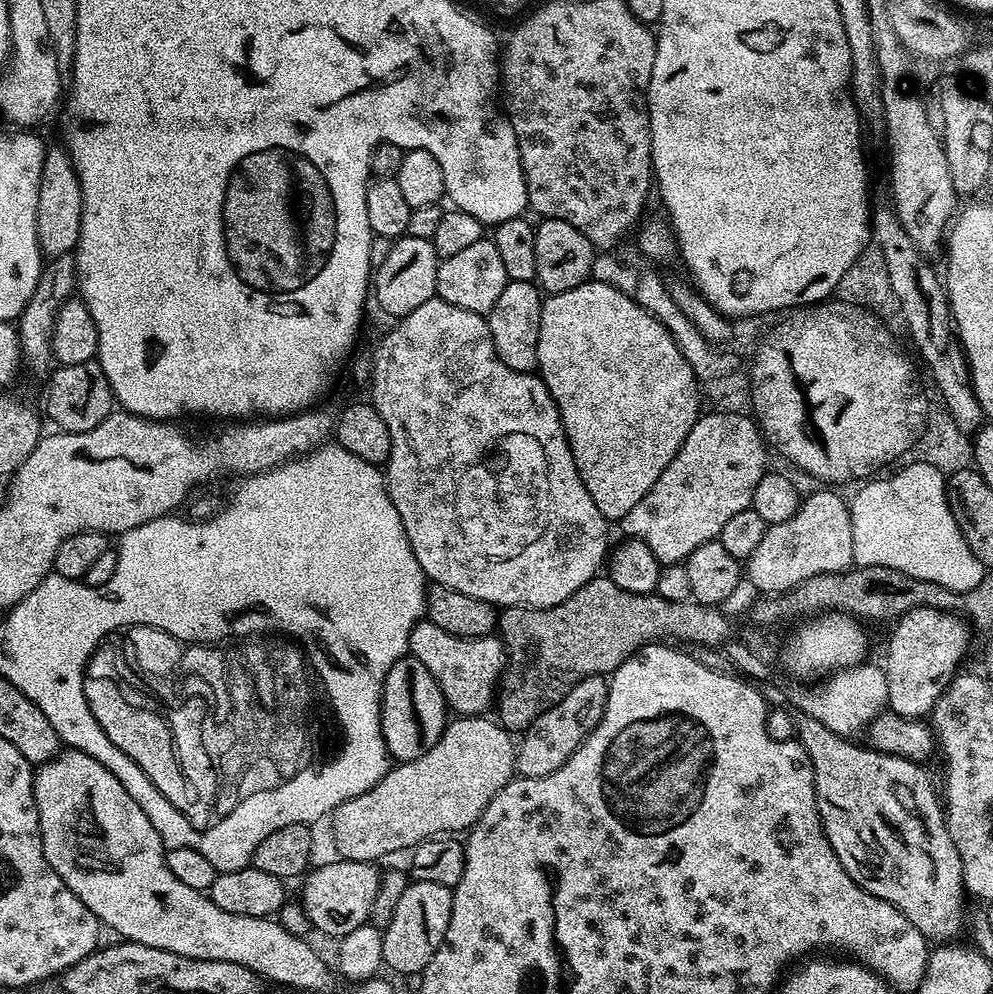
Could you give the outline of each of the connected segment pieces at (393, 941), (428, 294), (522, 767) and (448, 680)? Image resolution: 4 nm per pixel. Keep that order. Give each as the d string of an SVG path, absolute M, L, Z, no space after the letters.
M412 880L402 893L394 916L382 929L383 963L404 976L415 977L434 958L438 946L442 946L442 938L446 938L446 930L450 926L450 910L452 909L452 889L438 882L422 882Z
M403 235L393 239L390 255L382 266L374 269L374 300L391 318L402 318L410 310L418 310L422 302L430 302L436 296L440 255L434 250L431 240Z
M587 676L565 694L562 702L550 706L524 729L516 750L516 772L521 777L554 774L578 750L578 746L602 722L608 701L608 680L603 676Z
M424 618L411 631L408 651L430 670L430 674L434 674L434 682L438 682L449 709L457 717L484 716L487 708L489 711L493 707L498 683L506 667L506 649L499 635L458 638Z

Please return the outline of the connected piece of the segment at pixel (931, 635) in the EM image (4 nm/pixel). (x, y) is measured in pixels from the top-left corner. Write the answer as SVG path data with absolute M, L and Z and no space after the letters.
M922 607L904 613L891 625L891 628L892 637L888 640L888 657L882 661L889 686L887 707L899 716L927 717L938 702L938 698L946 690L946 686L952 681L952 677L961 671L960 663L968 652L969 625L959 615L944 612L941 608Z

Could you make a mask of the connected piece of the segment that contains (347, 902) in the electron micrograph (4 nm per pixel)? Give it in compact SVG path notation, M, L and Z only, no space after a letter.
M332 858L321 868L313 867L303 877L304 889L298 903L304 909L309 925L334 938L344 937L352 930L369 923L374 906L374 894L378 894L381 869L367 860L341 860Z

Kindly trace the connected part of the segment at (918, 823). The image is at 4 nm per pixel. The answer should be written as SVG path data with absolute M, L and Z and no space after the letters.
M810 717L797 721L796 738L811 760L820 821L844 872L867 893L894 906L925 939L932 938L934 942L955 939L966 916L961 858L950 842L939 793L937 789L935 792L924 766L904 756L890 755L864 744L858 746Z

